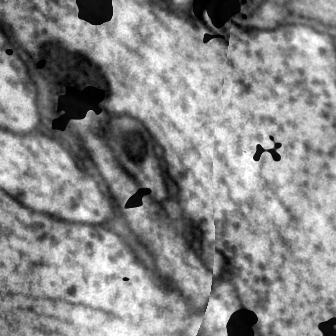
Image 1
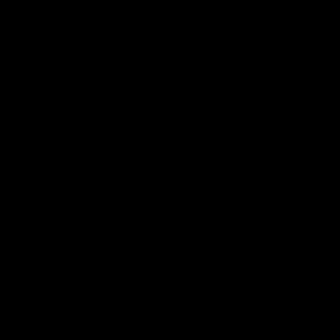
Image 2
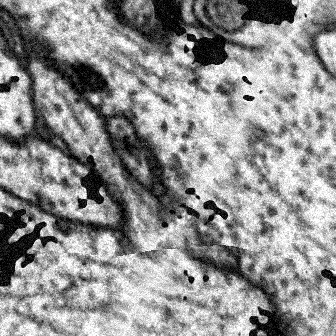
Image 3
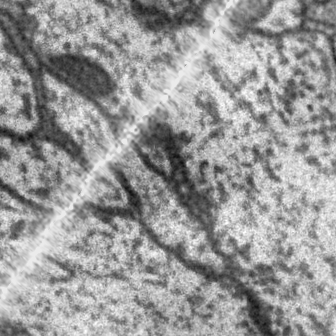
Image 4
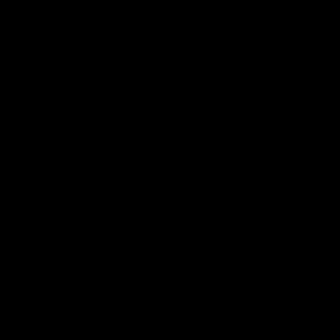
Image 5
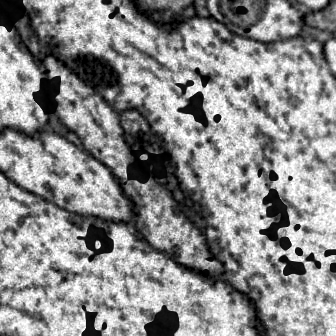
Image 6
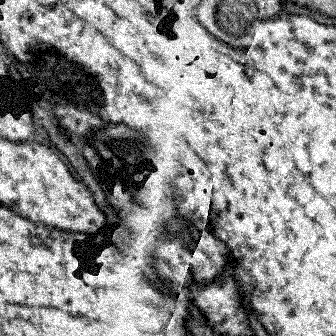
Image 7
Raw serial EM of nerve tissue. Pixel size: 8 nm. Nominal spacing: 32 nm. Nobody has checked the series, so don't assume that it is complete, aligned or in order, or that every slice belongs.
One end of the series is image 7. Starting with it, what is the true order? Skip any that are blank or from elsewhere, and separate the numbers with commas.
7, 1, 4, 6, 3

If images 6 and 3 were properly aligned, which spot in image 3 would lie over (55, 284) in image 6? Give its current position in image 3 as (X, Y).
(62, 290)

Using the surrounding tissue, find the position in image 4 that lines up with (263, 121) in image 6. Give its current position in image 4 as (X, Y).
(269, 114)

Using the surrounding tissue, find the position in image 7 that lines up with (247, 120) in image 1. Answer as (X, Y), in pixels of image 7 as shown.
(251, 110)

